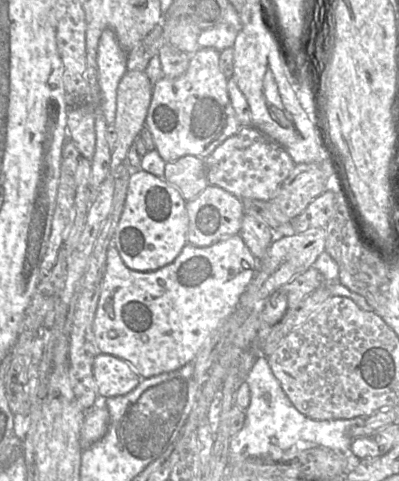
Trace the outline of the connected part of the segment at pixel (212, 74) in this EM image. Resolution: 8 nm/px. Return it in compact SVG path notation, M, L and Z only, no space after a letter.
M199 48L182 75L175 78L165 76L153 85L145 126L150 130L155 149L165 162L176 161L185 155L206 159L217 146L236 134L242 127L230 102L227 88L228 79L220 69L219 57L220 52L215 48Z

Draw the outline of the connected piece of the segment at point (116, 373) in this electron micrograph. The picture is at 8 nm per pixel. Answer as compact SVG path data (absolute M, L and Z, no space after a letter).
M99 353L94 359L93 376L100 400L125 395L141 380L126 361L104 353Z

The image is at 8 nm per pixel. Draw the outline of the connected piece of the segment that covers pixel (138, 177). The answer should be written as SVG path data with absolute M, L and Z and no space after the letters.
M130 168L124 210L113 237L124 264L134 271L155 271L170 263L188 243L189 217L180 191L141 168Z

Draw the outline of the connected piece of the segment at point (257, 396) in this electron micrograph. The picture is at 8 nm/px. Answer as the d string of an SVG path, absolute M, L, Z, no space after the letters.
M265 355L256 357L245 381L250 388L250 403L245 410L243 427L230 438L230 454L261 457L289 449L310 449L319 446L332 451L347 451L353 440L348 435L348 429L353 425L364 424L367 418L314 420L305 416L294 407L283 391Z

